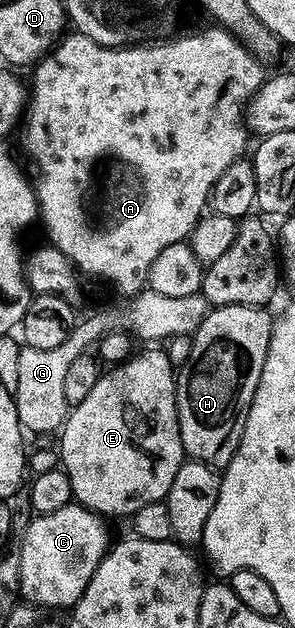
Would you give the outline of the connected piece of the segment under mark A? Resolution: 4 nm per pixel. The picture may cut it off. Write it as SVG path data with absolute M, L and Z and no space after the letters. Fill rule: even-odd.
M209 23L206 29L201 29L198 33L177 36L157 39L152 43L118 46L100 45L95 43L95 39L76 31L62 36L52 51L42 57L32 70L33 85L31 81L23 124L19 129L21 145L25 148L26 155L37 164L37 211L40 224L45 224L45 233L49 236L46 237L48 244L63 251L63 255L67 255L67 259L71 259L73 266L86 278L98 277L99 280L113 285L117 292L115 294L122 298L133 298L146 288L151 267L155 259L159 259L159 251L163 251L163 247L171 247L171 243L185 241L192 234L193 228L206 212L209 194L213 192L223 171L227 171L231 163L246 156L245 144L251 138L251 133L245 124L245 111L249 100L267 80L266 66L253 56L250 49L245 48L245 44L234 33L229 33L216 23Z

